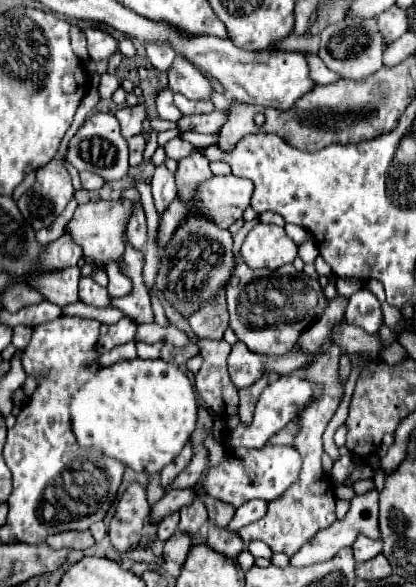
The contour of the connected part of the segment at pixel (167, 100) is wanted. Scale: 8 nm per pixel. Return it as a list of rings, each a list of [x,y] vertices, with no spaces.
[[[164,89],[158,99],[156,99],[156,105],[158,105],[158,115],[162,119],[168,119],[168,121],[180,121],[182,119],[182,113],[178,111],[178,107],[174,105],[172,101],[172,91],[170,89]]]

